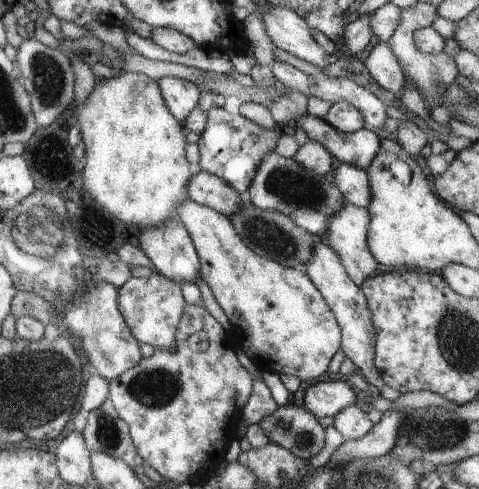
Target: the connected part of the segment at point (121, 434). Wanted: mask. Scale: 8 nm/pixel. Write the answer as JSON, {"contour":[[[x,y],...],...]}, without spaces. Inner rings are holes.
{"contour":[[[109,398],[98,408],[88,412],[87,425],[81,433],[91,451],[120,459],[133,471],[144,461],[136,452],[127,422],[122,420]]]}

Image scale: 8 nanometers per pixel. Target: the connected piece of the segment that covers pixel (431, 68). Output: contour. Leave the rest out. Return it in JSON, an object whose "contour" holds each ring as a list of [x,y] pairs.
{"contour":[[[426,4],[426,8],[401,8],[398,26],[388,40],[389,47],[397,56],[398,64],[405,72],[408,81],[412,81],[414,86],[420,90],[426,102],[429,103],[429,108],[434,105],[440,105],[439,102],[441,101],[443,90],[452,83],[455,83],[456,78],[460,75],[455,60],[446,52],[431,55],[420,52],[415,47],[413,39],[414,30],[422,28],[422,26],[430,26],[438,17],[439,14],[436,7],[428,6],[428,4]]]}

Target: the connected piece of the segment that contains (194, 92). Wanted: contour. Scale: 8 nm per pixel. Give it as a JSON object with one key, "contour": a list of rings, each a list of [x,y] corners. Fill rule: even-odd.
{"contour":[[[162,77],[158,80],[162,98],[168,110],[180,122],[187,118],[191,110],[198,107],[199,86],[192,81],[178,77]]]}

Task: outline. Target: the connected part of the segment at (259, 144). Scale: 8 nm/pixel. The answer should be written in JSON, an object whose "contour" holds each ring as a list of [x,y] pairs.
{"contour":[[[222,107],[212,108],[206,114],[207,125],[197,142],[200,153],[197,167],[211,172],[240,194],[246,195],[262,159],[275,152],[275,146],[284,131],[279,127],[274,131],[266,131],[239,113],[231,113]]]}

